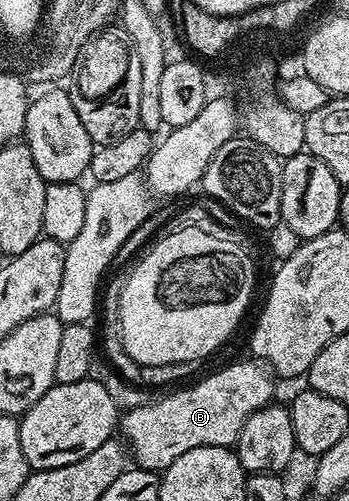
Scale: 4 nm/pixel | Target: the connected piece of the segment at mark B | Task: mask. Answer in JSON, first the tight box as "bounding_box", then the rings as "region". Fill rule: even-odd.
{"bounding_box":[121,361,276,473],"region":[[[250,361],[251,363],[231,363],[228,367],[223,367],[220,371],[215,371],[212,375],[207,375],[204,379],[196,378],[194,382],[190,385],[180,386],[178,389],[172,390],[170,393],[172,395],[167,395],[164,399],[159,399],[156,403],[147,403],[144,407],[135,407],[131,412],[128,413],[127,416],[122,416],[121,419],[121,435],[123,431],[122,438],[124,440],[131,439],[131,447],[129,443],[129,455],[132,460],[135,459],[140,468],[145,471],[154,471],[156,473],[162,473],[167,470],[167,467],[173,462],[177,461],[177,457],[181,457],[181,453],[189,453],[189,449],[197,449],[198,447],[230,447],[234,448],[239,441],[239,434],[241,433],[241,429],[245,425],[245,421],[249,418],[253,413],[257,413],[257,409],[261,409],[262,407],[268,406],[272,402],[271,399],[275,395],[275,383],[276,380],[273,378],[272,372],[268,370],[264,364],[258,361]]]}

